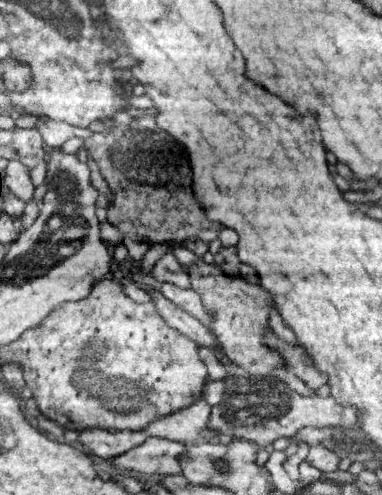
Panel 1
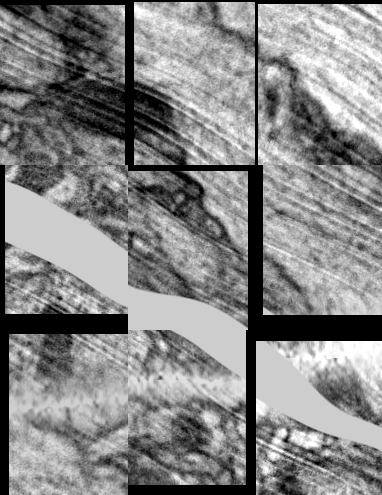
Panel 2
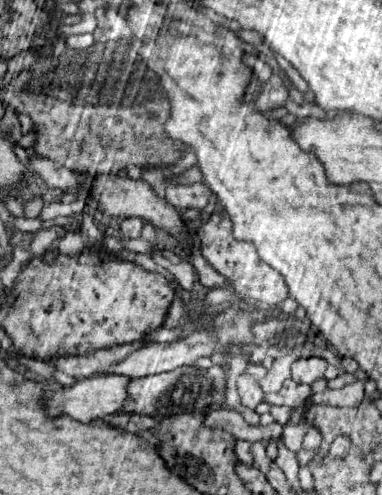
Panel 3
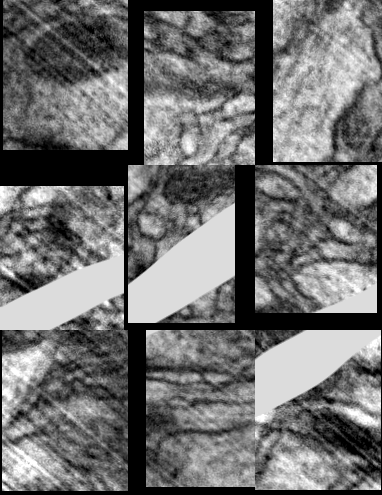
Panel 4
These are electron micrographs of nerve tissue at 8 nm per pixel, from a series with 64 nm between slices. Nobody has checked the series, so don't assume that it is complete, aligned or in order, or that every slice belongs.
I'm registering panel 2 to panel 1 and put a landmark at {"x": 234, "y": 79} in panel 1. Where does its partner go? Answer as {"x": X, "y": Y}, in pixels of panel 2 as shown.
{"x": 202, "y": 30}

